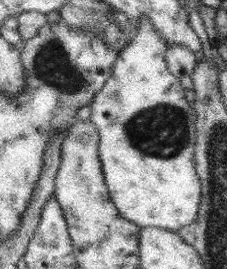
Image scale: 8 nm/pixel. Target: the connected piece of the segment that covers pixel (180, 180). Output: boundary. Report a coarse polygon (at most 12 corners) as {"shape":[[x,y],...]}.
{"shape":[[142,16],[90,104],[111,199],[177,231],[197,112]]}

